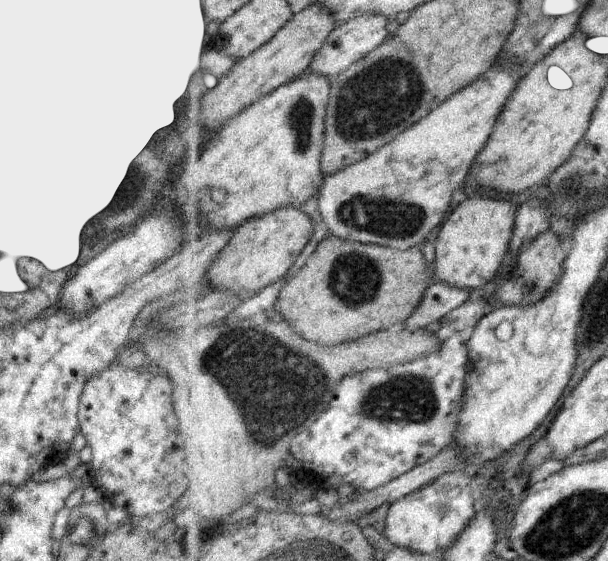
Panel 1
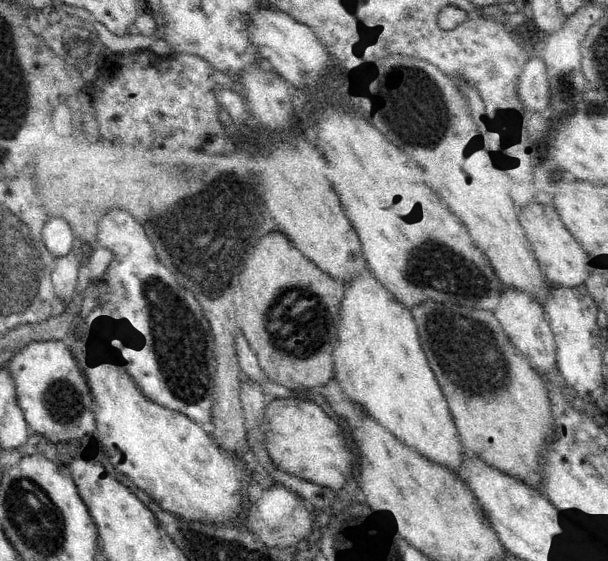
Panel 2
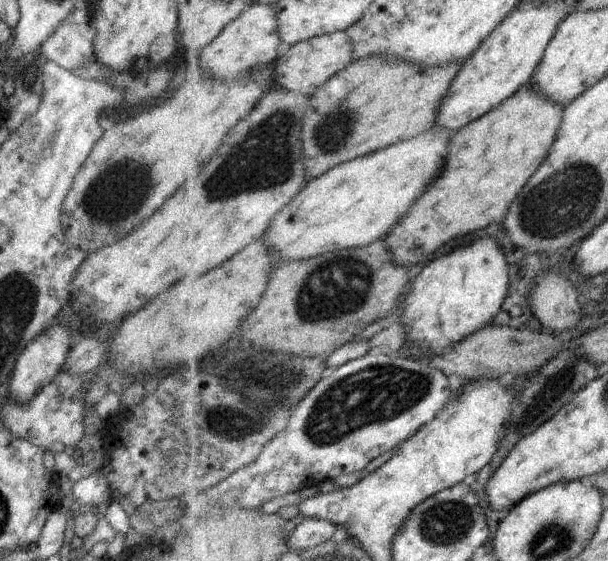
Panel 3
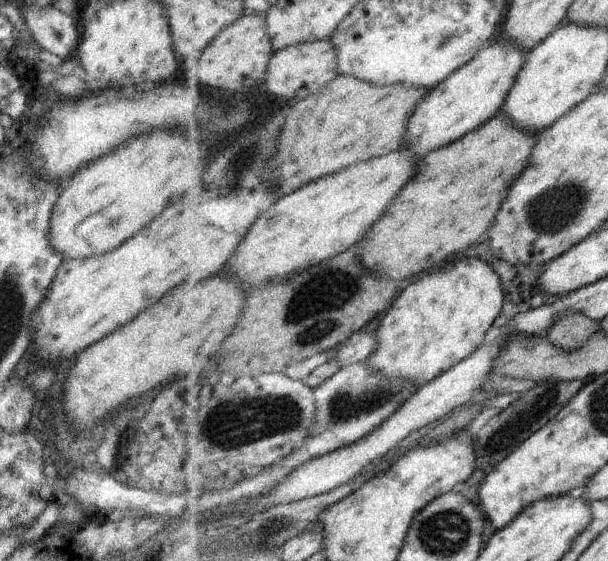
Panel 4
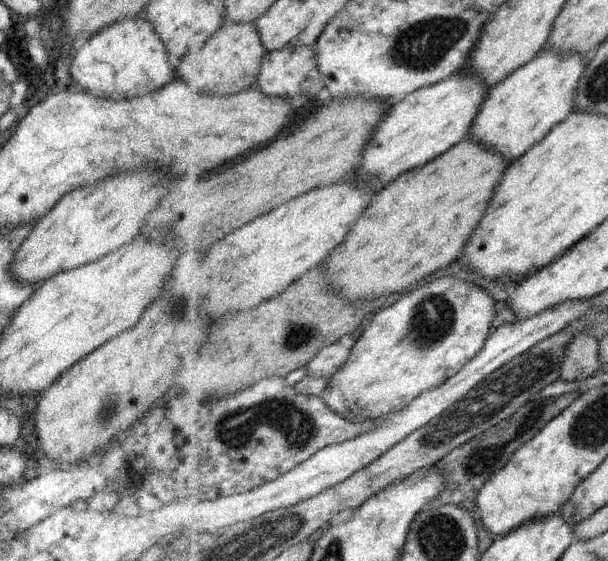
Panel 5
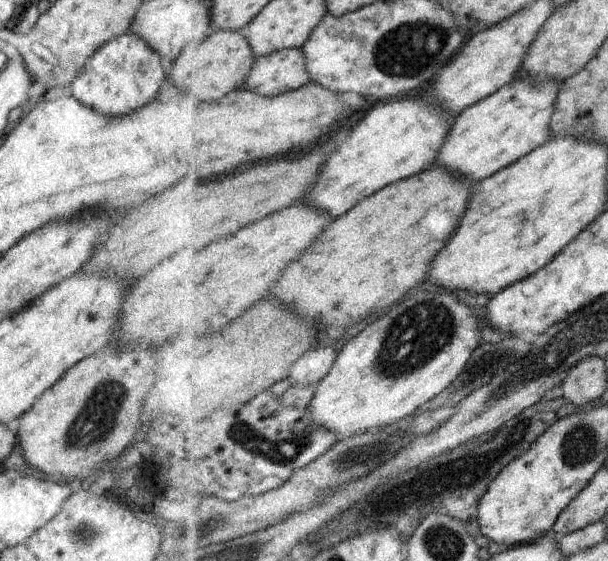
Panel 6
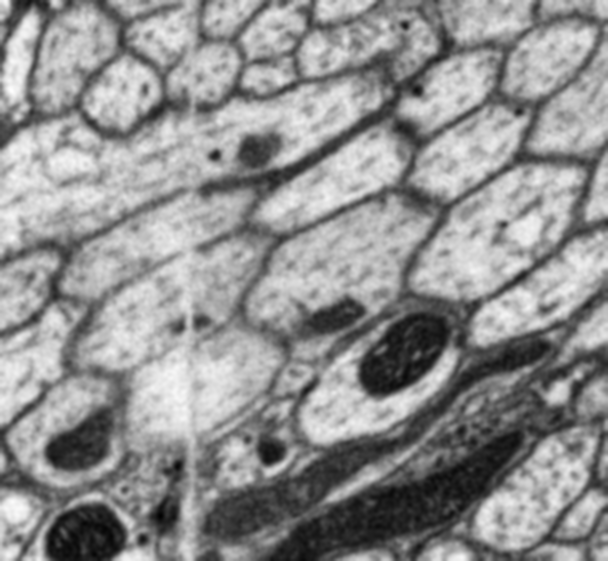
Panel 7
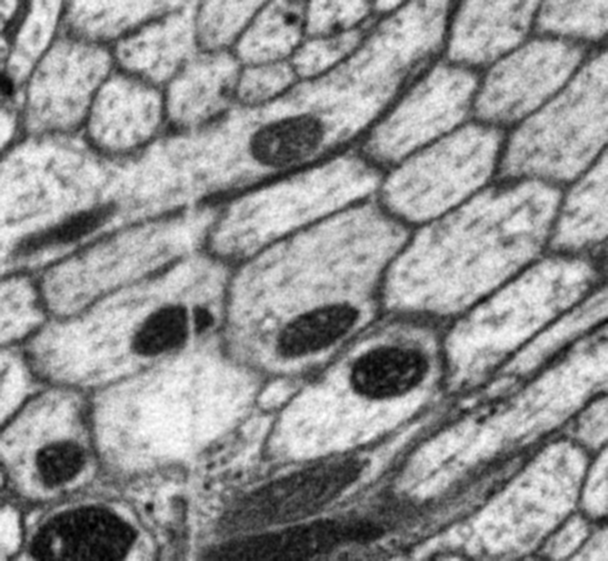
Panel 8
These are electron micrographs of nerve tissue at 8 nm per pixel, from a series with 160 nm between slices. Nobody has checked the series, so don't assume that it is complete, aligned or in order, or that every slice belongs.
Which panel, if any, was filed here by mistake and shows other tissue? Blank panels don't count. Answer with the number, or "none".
none

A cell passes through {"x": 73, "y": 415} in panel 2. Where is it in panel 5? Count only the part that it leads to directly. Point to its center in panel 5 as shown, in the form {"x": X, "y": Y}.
{"x": 441, "y": 556}

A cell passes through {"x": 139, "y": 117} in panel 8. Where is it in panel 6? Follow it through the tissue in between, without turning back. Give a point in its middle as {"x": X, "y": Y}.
{"x": 120, "y": 77}

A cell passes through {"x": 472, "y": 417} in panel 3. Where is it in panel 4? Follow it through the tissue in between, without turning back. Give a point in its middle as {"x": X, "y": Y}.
{"x": 365, "y": 534}

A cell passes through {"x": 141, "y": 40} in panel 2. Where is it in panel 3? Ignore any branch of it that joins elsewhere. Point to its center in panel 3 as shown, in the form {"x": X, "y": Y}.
{"x": 50, "y": 541}

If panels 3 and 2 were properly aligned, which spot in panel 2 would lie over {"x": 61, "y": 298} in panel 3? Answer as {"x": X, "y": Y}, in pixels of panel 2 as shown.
{"x": 307, "y": 37}

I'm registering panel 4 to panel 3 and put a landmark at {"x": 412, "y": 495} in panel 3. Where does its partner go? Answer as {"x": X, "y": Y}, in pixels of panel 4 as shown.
{"x": 412, "y": 495}

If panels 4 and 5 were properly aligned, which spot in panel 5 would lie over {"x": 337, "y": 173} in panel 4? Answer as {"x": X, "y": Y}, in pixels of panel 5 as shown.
{"x": 337, "y": 173}

